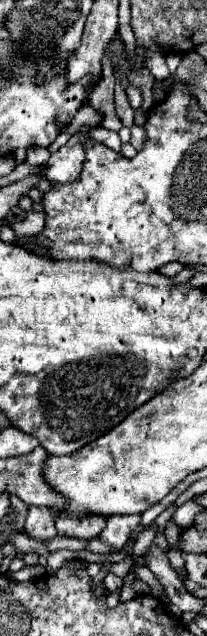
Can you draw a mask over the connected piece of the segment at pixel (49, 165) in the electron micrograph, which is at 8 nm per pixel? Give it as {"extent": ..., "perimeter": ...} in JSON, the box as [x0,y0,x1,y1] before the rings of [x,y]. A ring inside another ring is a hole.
{"extent":[44,126,88,182],"perimeter":[[[84,126],[82,132],[78,132],[74,138],[70,138],[66,146],[62,146],[58,152],[54,152],[50,156],[50,160],[46,162],[46,172],[44,172],[44,176],[48,180],[70,182],[70,180],[76,180],[76,176],[80,176],[82,162],[84,162],[82,144],[86,140],[86,130],[88,130],[88,126]]]}

